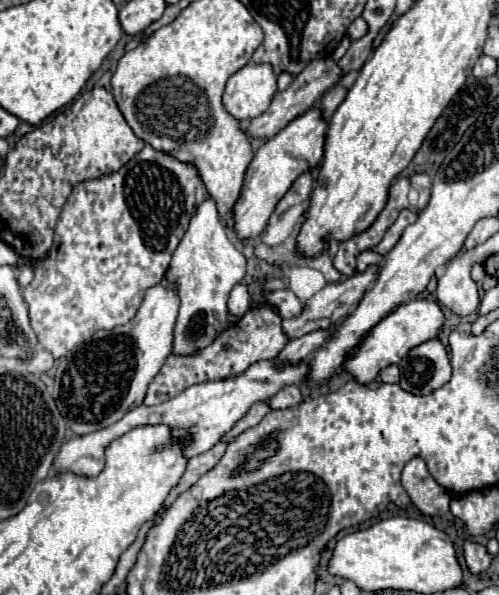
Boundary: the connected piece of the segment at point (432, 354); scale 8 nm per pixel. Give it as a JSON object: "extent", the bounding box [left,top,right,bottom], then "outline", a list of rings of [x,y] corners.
{"extent":[400,339,450,395],"outline":[[[440,339],[414,347],[400,361],[400,387],[412,395],[430,395],[450,381],[448,351]]]}

